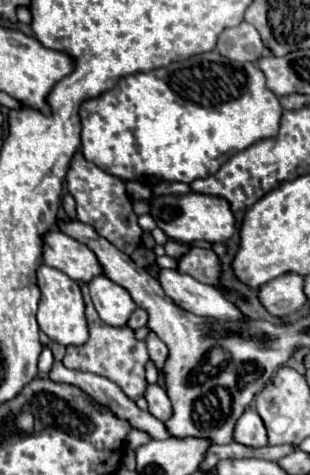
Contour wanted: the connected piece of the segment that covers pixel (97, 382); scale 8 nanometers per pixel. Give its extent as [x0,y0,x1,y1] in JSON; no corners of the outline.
[49,362,171,440]

